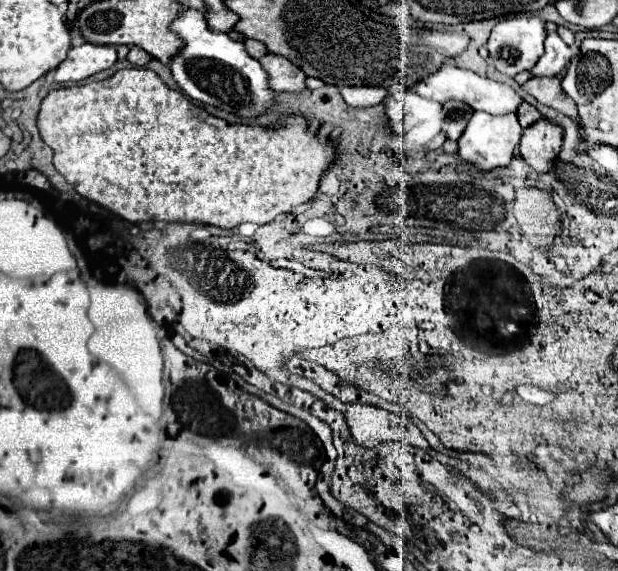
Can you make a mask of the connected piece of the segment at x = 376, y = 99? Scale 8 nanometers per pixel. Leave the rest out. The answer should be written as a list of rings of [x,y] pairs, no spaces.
[[[344,87],[342,97],[352,107],[368,107],[378,105],[386,99],[388,91],[382,87]]]

